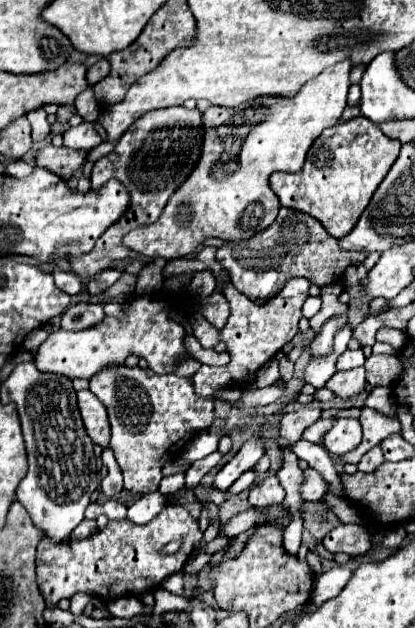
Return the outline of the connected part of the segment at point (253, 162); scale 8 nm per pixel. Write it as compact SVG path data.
M346 59L342 63L324 69L314 79L306 81L294 97L266 95L266 97L252 99L252 103L244 103L234 109L226 109L226 107L206 109L202 113L202 125L204 125L202 155L194 165L194 171L186 177L182 187L178 187L178 191L174 191L174 195L168 199L158 221L146 227L136 227L122 239L122 243L128 249L146 257L178 259L190 255L206 237L236 241L236 239L248 239L250 235L256 235L258 231L266 229L276 219L280 209L280 201L276 193L270 189L268 177L274 171L288 171L288 173L300 171L310 145L320 137L324 129L334 127L340 121L342 111L348 105L346 97L350 89L350 71L352 71L352 63L350 59Z

